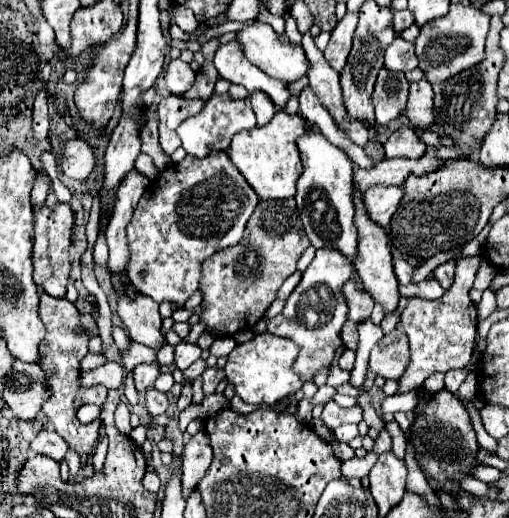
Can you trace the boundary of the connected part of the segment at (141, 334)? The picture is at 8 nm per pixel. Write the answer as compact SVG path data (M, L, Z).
M112 274L112 286L118 294L118 316L122 318L128 336L154 350L160 348L164 344L164 336L160 332L162 318L158 314L158 304L140 292L128 298L128 288L124 288L124 284L130 284L128 274Z

